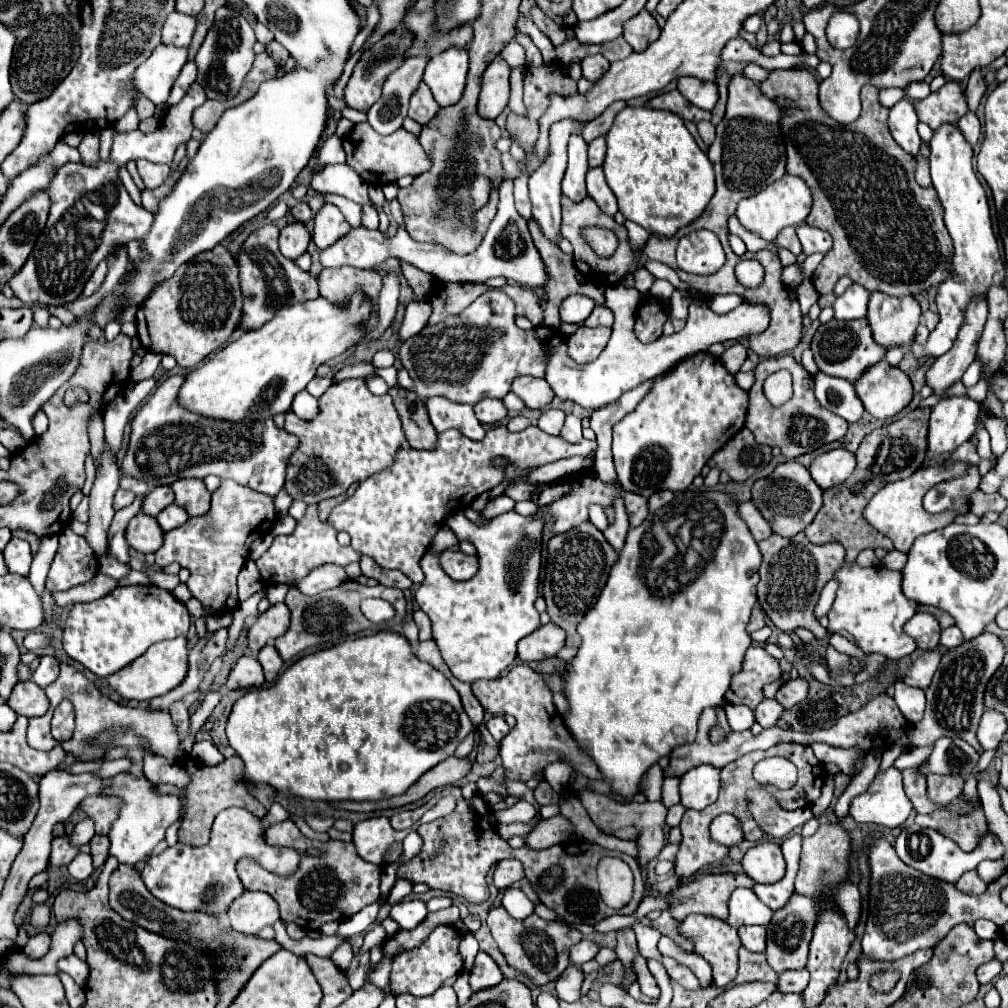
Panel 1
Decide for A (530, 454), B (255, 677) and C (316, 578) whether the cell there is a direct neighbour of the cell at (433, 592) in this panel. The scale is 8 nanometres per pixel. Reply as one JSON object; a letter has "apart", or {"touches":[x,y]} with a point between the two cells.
{"A":{"touches":[420,566]},"B":"apart","C":"apart"}

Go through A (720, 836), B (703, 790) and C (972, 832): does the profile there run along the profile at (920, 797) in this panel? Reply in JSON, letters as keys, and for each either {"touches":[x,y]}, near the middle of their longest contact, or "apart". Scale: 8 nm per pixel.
{"A":"apart","B":"apart","C":{"touches":[928,812]}}

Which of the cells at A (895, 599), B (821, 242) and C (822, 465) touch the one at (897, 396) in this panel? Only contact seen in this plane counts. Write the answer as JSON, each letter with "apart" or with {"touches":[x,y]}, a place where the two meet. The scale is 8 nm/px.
{"A":"apart","B":"apart","C":"apart"}

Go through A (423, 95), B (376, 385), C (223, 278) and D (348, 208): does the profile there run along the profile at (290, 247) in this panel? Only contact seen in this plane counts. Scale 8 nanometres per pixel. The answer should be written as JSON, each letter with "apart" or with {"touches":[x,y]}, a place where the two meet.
{"A":"apart","B":"apart","C":"apart","D":"apart"}

